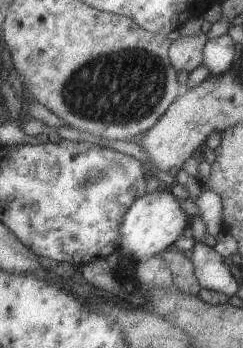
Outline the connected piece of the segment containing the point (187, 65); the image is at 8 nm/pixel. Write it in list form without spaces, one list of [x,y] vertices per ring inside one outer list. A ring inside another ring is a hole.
[[[199,32],[197,36],[172,36],[170,46],[168,47],[169,63],[175,71],[189,72],[195,70],[202,64],[202,51],[206,34]]]

